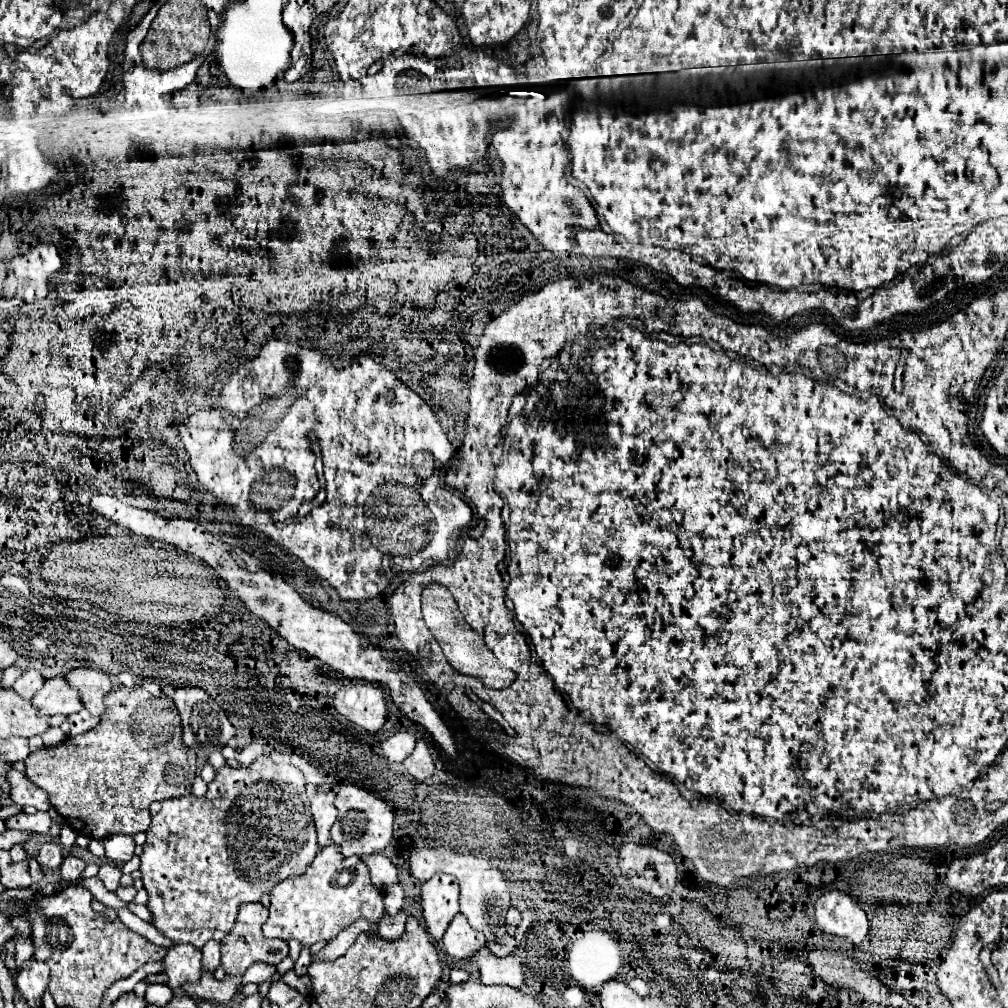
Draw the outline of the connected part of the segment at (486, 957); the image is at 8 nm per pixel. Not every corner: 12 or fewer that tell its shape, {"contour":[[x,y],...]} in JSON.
{"contour":[[488,948],[468,958],[482,984],[524,984],[516,954],[498,958]]}

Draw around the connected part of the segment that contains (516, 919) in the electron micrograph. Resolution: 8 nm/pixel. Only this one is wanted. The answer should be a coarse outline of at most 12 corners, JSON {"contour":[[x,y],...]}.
{"contour":[[508,908],[506,930],[510,936],[520,924],[520,912],[516,908]]}

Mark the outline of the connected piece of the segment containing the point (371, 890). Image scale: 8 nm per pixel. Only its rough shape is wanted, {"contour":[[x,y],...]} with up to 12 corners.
{"contour":[[322,848],[270,892],[268,938],[334,940],[376,932],[380,890],[358,856]]}

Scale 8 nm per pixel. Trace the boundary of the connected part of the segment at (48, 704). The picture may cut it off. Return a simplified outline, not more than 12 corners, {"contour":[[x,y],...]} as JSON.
{"contour":[[62,676],[46,680],[32,706],[42,716],[82,710]]}

